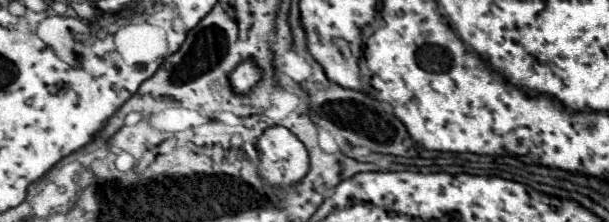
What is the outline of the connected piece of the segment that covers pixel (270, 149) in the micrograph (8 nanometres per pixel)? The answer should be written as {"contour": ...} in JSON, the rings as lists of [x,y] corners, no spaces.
{"contour":[[[285,127],[267,129],[259,143],[261,177],[271,185],[293,185],[309,169],[309,157],[303,143]]]}

